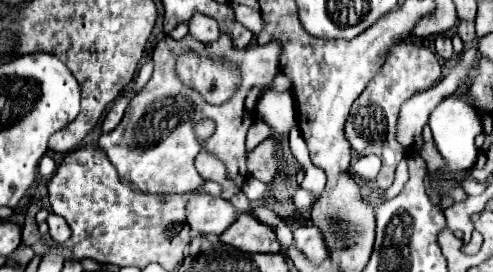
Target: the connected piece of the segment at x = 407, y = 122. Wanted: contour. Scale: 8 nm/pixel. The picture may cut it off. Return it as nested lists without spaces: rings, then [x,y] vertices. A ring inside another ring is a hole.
[[[472,46],[472,48],[466,48],[466,52],[462,54],[462,60],[458,60],[458,64],[444,80],[440,80],[436,86],[412,96],[402,104],[400,116],[398,116],[398,132],[396,132],[396,142],[402,148],[420,152],[424,144],[422,128],[428,122],[432,108],[436,108],[436,104],[440,104],[440,100],[444,100],[446,96],[452,96],[458,90],[460,82],[468,78],[468,74],[474,68],[476,68],[476,52]]]

